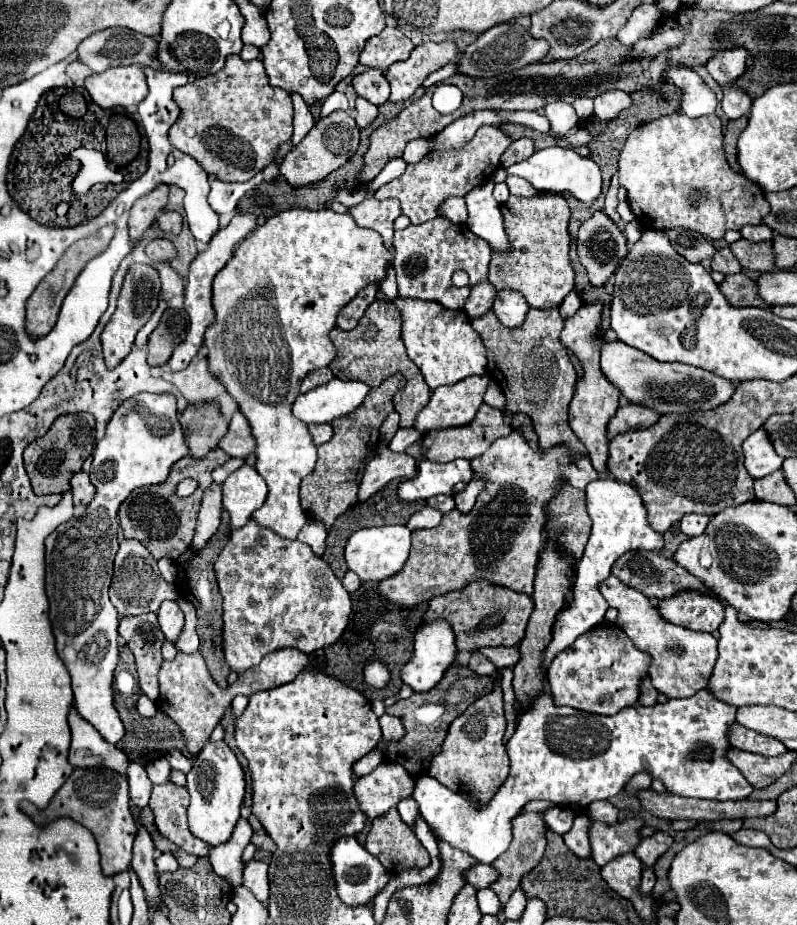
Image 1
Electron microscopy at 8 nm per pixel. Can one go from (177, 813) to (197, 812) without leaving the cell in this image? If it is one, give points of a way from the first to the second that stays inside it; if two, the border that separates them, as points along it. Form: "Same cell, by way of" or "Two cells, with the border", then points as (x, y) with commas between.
Two cells, with the border (186, 787), (190, 794), (187, 808), (187, 820), (190, 831), (197, 838), (209, 844), (210, 847)

